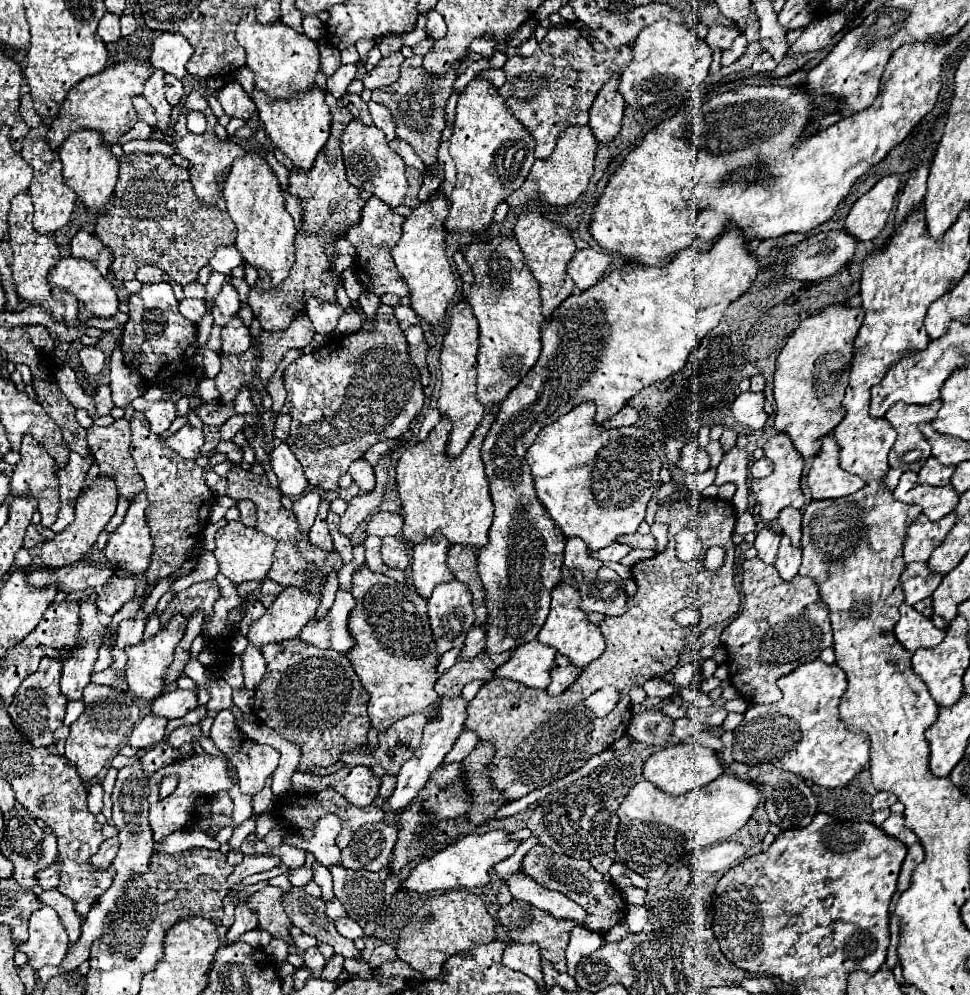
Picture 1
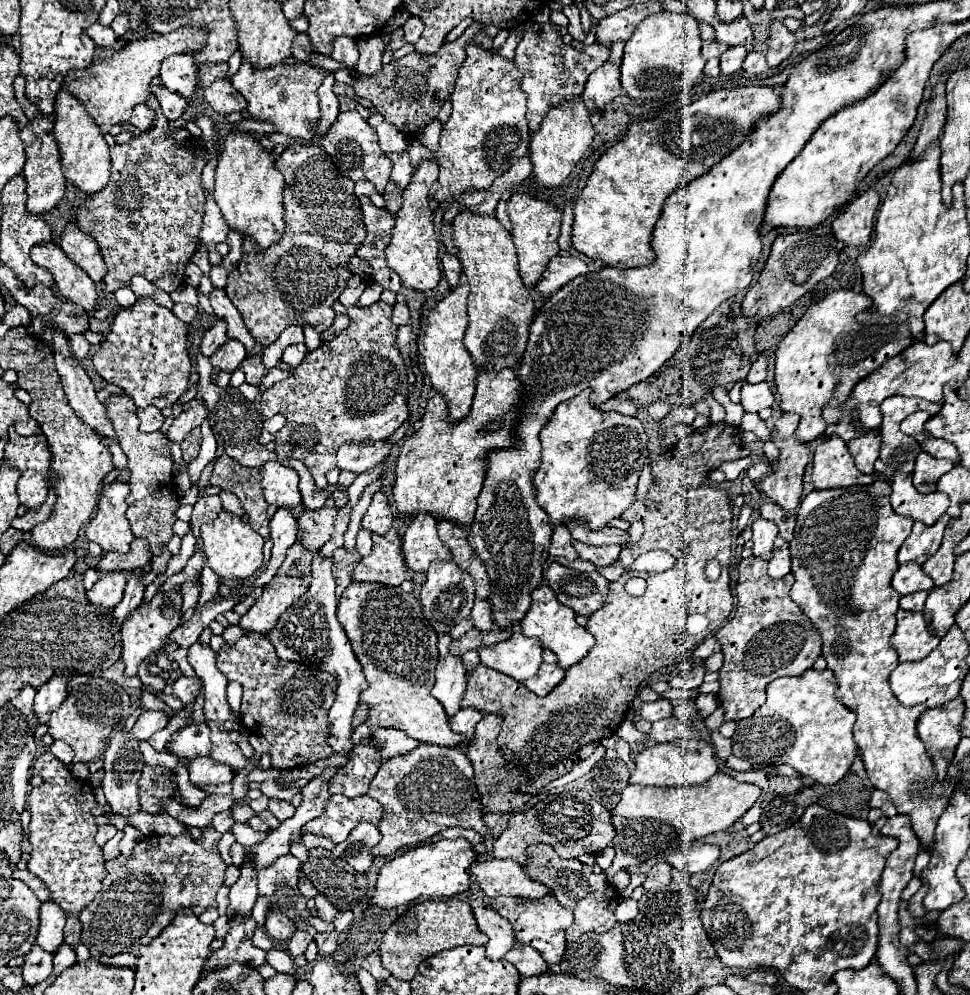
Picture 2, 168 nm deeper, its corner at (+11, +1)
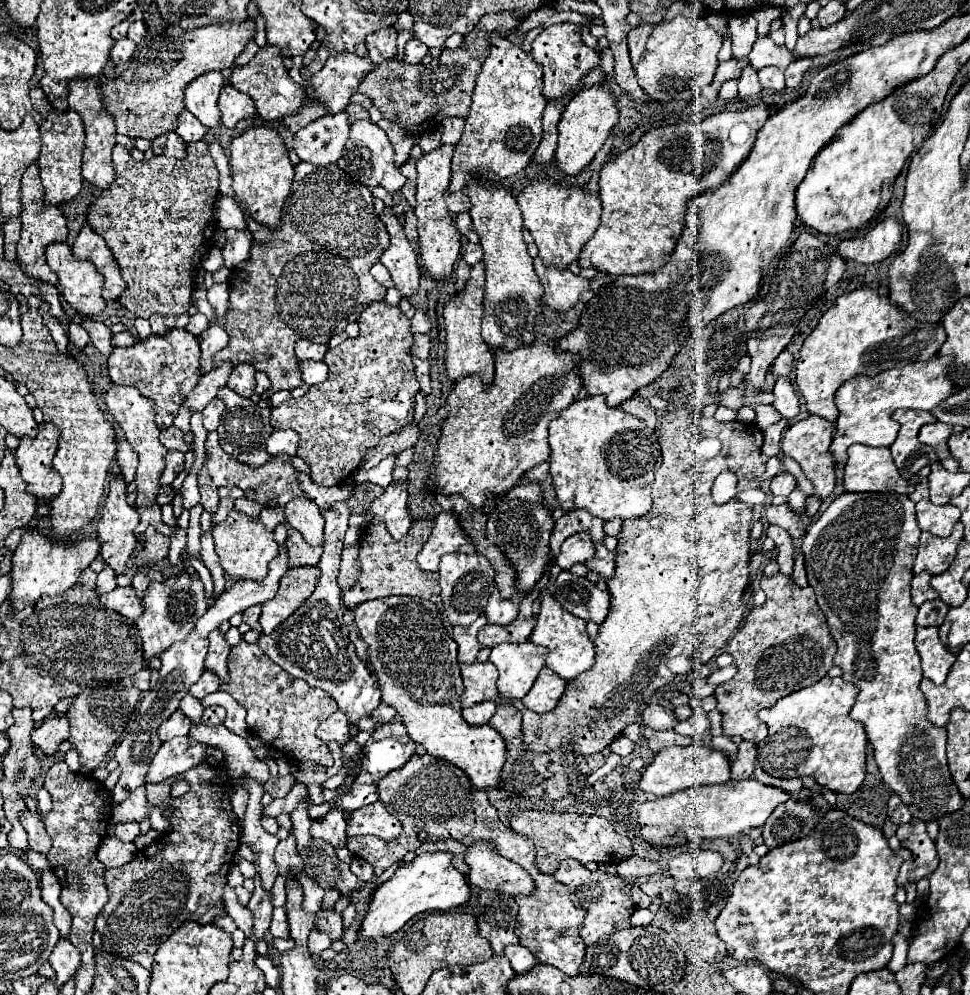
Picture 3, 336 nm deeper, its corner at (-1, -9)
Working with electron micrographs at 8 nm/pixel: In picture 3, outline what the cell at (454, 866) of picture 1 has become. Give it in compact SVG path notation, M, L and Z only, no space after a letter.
M445 852L421 854L413 862L399 866L395 870L395 874L391 876L391 880L387 880L385 884L381 884L375 890L369 910L361 922L359 936L363 940L367 940L367 938L377 940L377 938L389 936L389 934L397 932L415 914L427 912L427 910L447 912L451 908L465 904L469 900L469 894L471 894L471 890L467 886L467 878L453 868L451 854L445 854Z

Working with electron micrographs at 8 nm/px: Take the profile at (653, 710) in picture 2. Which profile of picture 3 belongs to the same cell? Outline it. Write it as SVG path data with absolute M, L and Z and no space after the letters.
M649 704L641 712L641 724L651 730L671 730L677 726L677 718L673 718L673 710L659 704Z

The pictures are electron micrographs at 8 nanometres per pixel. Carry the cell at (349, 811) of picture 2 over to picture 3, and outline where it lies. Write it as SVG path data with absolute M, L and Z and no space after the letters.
M373 802L365 808L359 808L351 814L347 822L347 836L365 836L373 834L383 840L393 840L401 834L401 822L397 816L389 814L383 802Z

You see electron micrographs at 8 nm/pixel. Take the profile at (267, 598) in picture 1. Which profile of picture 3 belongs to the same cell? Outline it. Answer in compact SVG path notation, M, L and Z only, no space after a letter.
M251 606L249 610L243 612L243 622L251 626L251 630L257 630L261 632L261 626L259 626L259 614L261 614L261 606Z

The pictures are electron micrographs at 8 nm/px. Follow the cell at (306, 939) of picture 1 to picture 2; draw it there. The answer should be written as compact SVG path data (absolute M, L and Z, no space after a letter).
M273 908L267 914L265 930L275 940L289 940L297 932L297 926L285 914L281 914L277 908Z

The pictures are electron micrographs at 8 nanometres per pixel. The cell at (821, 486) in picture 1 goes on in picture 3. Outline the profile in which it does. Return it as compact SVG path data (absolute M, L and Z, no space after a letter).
M853 444L847 450L849 460L845 464L845 478L843 484L847 492L899 492L899 494L911 494L913 486L901 478L897 472L897 466L891 458L889 448L871 448L863 444Z

